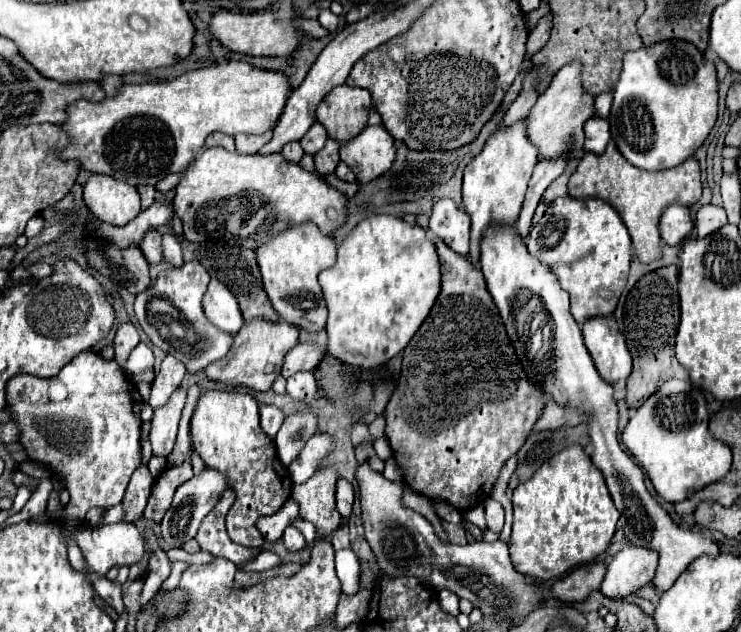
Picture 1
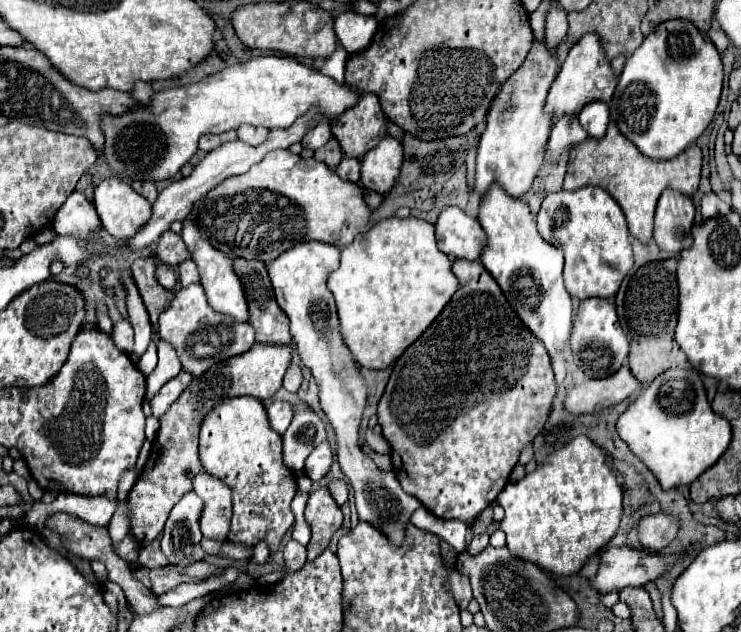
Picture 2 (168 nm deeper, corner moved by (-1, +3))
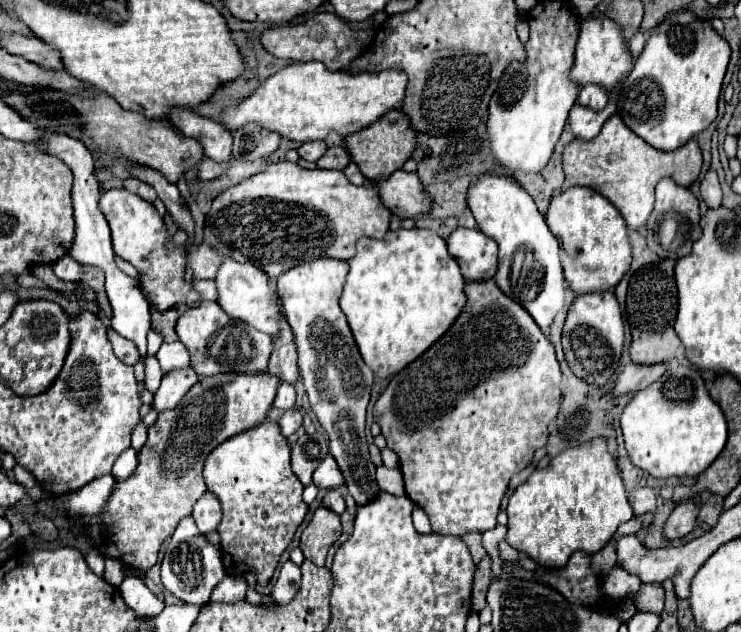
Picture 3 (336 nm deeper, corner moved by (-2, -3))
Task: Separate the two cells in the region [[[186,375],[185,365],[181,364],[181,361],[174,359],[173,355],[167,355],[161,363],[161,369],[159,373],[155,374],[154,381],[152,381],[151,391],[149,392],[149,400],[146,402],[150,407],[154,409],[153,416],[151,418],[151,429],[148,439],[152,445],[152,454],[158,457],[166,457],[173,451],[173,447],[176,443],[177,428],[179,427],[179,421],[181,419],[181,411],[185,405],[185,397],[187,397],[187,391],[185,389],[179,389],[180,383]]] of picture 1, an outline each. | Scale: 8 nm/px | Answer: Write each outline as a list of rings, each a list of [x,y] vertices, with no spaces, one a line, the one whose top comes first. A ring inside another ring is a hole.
[[[167,355],[161,363],[159,373],[155,374],[154,381],[150,384],[151,391],[149,392],[149,400],[146,403],[154,410],[166,405],[171,394],[179,388],[185,375],[185,365],[174,359],[173,355]]]
[[[177,388],[166,405],[154,410],[148,437],[154,456],[167,458],[173,451],[178,434],[177,428],[182,416],[181,411],[186,402],[185,397],[187,397],[187,391]]]

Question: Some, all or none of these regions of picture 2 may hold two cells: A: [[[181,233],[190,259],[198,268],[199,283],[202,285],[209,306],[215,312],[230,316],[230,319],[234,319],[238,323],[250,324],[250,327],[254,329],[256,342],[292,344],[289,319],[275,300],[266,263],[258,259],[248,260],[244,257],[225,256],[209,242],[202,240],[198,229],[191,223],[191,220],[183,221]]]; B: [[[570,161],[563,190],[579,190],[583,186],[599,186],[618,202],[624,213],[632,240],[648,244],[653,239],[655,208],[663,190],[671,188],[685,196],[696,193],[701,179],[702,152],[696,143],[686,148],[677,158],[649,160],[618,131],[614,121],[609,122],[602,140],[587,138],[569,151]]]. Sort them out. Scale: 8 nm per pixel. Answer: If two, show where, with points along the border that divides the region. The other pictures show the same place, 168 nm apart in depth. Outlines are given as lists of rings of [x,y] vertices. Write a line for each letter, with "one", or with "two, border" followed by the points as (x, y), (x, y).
A: two, border (232, 258), (230, 266), (244, 291), (248, 311), (247, 321)
B: one

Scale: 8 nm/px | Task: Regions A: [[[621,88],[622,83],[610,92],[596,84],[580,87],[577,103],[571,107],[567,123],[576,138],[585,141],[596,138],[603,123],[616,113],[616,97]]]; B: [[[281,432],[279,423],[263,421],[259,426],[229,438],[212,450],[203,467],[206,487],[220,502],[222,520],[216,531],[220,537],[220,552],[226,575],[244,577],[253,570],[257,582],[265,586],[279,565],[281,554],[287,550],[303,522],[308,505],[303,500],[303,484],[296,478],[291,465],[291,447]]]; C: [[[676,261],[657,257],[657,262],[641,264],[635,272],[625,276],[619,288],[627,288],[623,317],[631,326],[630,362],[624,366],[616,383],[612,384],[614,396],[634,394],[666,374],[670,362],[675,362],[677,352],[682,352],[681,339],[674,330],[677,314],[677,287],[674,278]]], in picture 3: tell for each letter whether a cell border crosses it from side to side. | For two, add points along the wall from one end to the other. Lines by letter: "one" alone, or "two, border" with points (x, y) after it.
A: two, border (609, 92), (609, 98), (600, 109), (593, 109), (577, 103)
B: one
C: two, border (630, 361), (642, 364), (664, 361), (668, 364)

